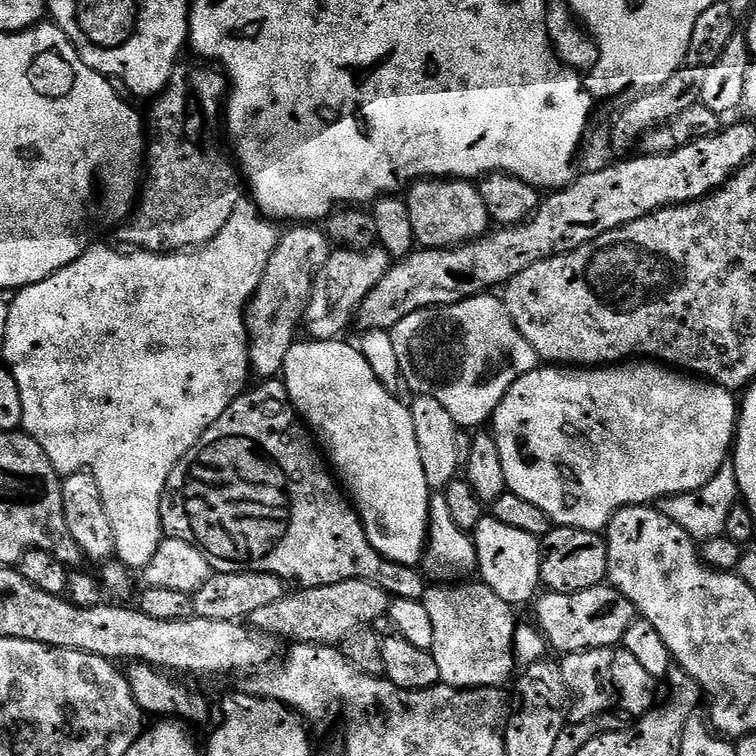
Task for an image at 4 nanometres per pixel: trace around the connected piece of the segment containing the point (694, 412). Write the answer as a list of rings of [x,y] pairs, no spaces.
[[[624,362],[619,366],[538,366],[533,372],[527,372],[502,398],[496,407],[496,413],[490,421],[492,437],[498,442],[498,458],[502,458],[502,470],[506,470],[508,491],[534,502],[538,510],[548,515],[553,525],[562,528],[581,528],[591,532],[603,533],[612,516],[619,508],[648,506],[665,497],[682,495],[706,486],[712,476],[729,459],[734,448],[734,437],[738,427],[738,400],[727,388],[720,388],[703,378],[693,378],[681,374],[659,362]]]

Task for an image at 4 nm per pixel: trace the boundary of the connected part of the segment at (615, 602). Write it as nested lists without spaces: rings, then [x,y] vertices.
[[[607,583],[577,592],[545,591],[535,601],[535,608],[536,628],[547,641],[547,647],[552,652],[560,652],[559,654],[581,652],[587,648],[615,649],[623,641],[626,630],[630,630],[630,626],[638,618],[636,607]]]

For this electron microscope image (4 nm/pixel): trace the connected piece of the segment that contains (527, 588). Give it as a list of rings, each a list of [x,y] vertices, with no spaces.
[[[485,514],[482,522],[470,533],[474,547],[477,548],[477,566],[479,579],[494,590],[494,594],[508,604],[531,605],[541,591],[540,582],[540,542],[541,537],[534,534],[525,534],[498,522],[490,514]]]

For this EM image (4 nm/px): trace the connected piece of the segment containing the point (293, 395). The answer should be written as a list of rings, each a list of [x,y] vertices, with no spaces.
[[[308,338],[305,341],[305,344],[303,342],[292,344],[289,352],[286,353],[282,379],[288,391],[288,403],[296,409],[301,420],[308,425],[313,437],[318,441],[327,463],[334,469],[339,483],[342,485],[348,499],[351,500],[356,513],[360,516],[360,521],[366,530],[366,538],[370,542],[370,546],[374,546],[374,550],[378,550],[378,554],[384,559],[392,560],[395,564],[419,565],[424,557],[425,544],[428,541],[428,500],[430,489],[426,482],[426,470],[422,470],[422,458],[418,454],[418,438],[414,434],[411,407],[407,403],[403,404],[398,397],[391,396],[388,393],[387,386],[376,377],[376,372],[372,369],[371,362],[358,349],[351,348],[348,344],[343,344],[345,342],[343,339],[313,340]]]

